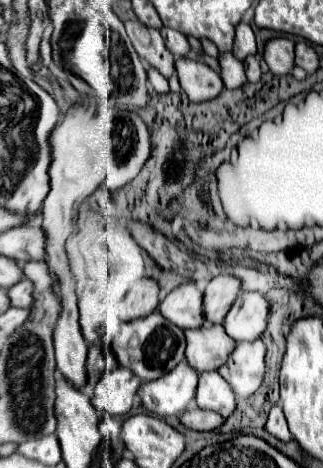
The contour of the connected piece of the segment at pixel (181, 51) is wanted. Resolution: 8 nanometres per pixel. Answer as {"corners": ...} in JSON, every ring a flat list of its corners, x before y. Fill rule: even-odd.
{"corners":[[161,28,161,36,163,36,163,40,165,40,165,46,173,52,173,56,175,58,181,58,181,56,187,56,189,54,189,42,187,42,187,38,185,38,185,34,181,34,181,32,177,32,177,30,173,30,173,28]]}

